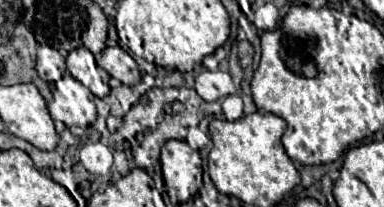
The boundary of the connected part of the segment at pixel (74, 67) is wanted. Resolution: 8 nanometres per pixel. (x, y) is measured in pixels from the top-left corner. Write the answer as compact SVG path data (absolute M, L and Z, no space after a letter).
M79 46L69 52L67 70L75 80L87 86L95 96L105 98L109 94L109 76L95 64L95 58L87 48Z

